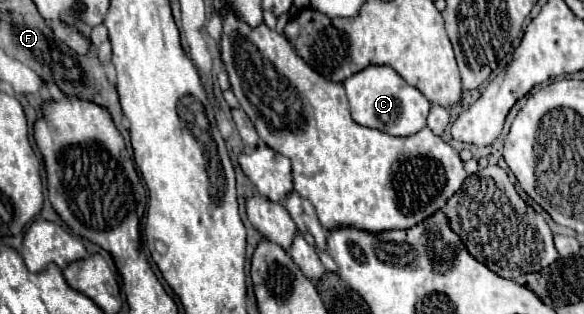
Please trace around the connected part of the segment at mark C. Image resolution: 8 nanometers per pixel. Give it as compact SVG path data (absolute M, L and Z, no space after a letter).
M368 66L356 76L348 78L344 88L350 102L352 120L360 126L376 128L390 136L412 136L426 126L430 102L420 90L404 84L404 80L400 80L400 76L388 66Z

